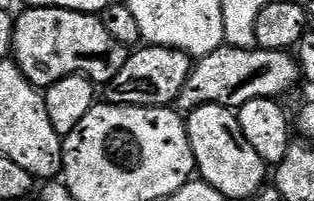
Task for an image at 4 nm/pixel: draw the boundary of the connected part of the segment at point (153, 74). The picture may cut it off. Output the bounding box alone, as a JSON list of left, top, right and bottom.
[101,45,193,107]

